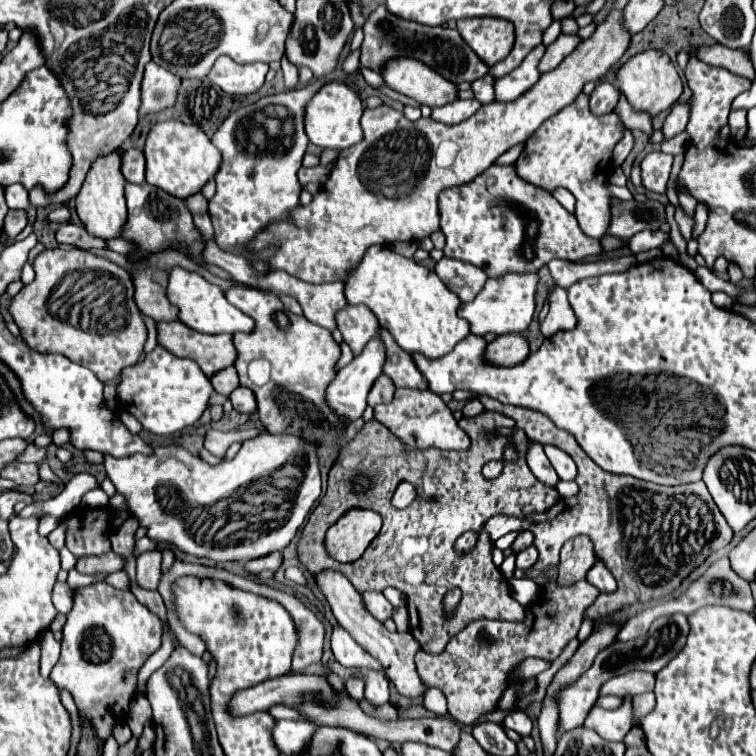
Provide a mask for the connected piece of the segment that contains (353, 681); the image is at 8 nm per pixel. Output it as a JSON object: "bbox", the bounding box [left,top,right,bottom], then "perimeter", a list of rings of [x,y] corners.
{"bbox":[346,678,364,702],"perimeter":[[[350,678],[346,682],[346,692],[350,694],[352,700],[356,702],[362,702],[364,700],[364,682],[360,678]]]}

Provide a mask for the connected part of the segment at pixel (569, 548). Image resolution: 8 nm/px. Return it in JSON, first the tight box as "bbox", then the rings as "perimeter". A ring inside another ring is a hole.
{"bbox":[558,536,594,586],"perimeter":[[[576,536],[564,542],[560,550],[560,566],[558,566],[558,584],[570,586],[586,576],[586,572],[594,566],[594,546],[590,538]]]}

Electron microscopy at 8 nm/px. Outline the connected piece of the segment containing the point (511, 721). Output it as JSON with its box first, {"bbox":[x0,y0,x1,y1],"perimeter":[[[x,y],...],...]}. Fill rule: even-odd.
{"bbox":[504,710,532,736],"perimeter":[[[512,710],[512,712],[508,712],[508,716],[504,718],[504,726],[512,728],[512,730],[518,732],[520,736],[528,736],[530,730],[532,730],[532,722],[530,722],[528,714],[522,712],[522,710]]]}

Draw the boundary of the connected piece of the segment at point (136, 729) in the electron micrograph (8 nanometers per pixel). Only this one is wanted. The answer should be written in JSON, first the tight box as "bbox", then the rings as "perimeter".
{"bbox":[128,696,152,738],"perimeter":[[[136,696],[130,704],[130,716],[128,716],[128,726],[132,730],[132,736],[138,738],[142,734],[142,728],[146,722],[152,720],[152,708],[146,696]]]}

